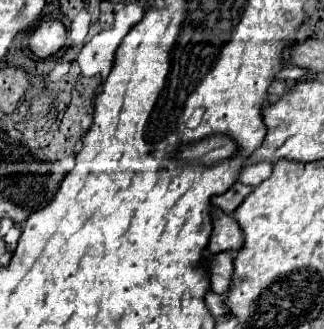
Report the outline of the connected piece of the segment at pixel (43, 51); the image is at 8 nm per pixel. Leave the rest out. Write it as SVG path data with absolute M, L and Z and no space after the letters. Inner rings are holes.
M43 20L29 36L29 48L37 58L45 60L57 54L65 46L65 40L67 28L61 20Z

